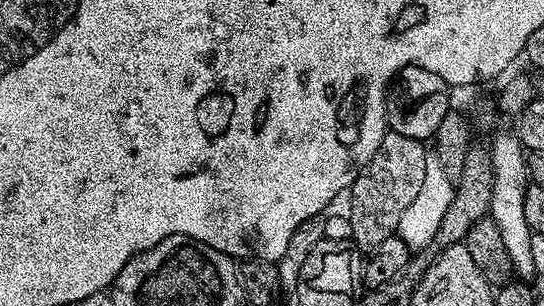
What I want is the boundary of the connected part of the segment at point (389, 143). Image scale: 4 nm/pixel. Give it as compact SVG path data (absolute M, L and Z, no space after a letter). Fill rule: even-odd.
M385 133L382 144L374 152L367 168L352 183L352 238L358 245L365 246L365 251L371 252L378 244L382 244L382 240L393 237L398 228L398 220L402 220L402 212L406 212L406 208L414 204L414 196L418 196L418 191L426 180L426 160L430 157L429 151L424 151L424 146L425 143L418 138Z

